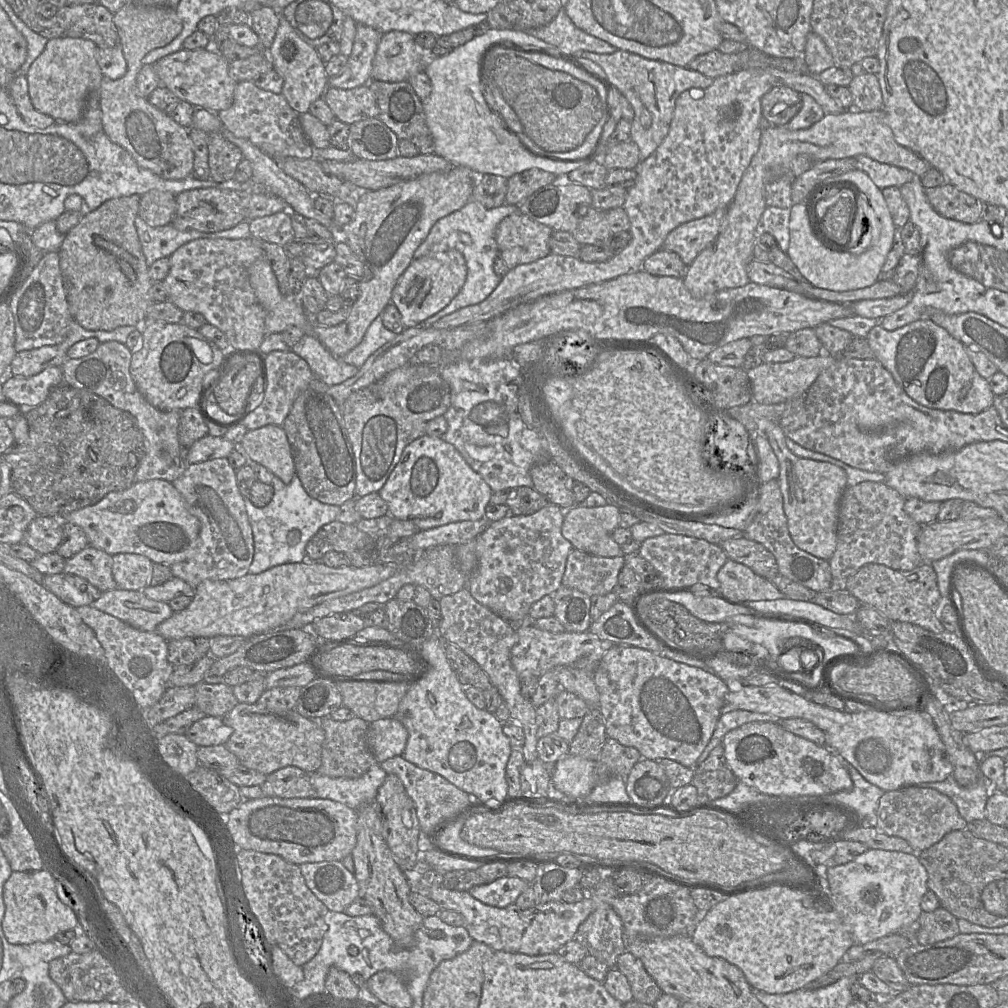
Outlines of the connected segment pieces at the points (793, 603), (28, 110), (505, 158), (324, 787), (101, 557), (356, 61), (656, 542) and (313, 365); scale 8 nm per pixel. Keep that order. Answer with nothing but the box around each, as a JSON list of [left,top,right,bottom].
[[743,598,861,634],[8,75,56,129],[423,28,590,179],[310,761,387,810],[63,545,117,592],[328,24,381,89],[639,533,728,592],[292,334,359,386]]

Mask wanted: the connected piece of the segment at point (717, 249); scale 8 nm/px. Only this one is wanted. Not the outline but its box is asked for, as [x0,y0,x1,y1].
[683,109,930,298]

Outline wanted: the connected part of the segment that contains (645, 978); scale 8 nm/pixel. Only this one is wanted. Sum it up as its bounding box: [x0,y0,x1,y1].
[616,951,663,1006]

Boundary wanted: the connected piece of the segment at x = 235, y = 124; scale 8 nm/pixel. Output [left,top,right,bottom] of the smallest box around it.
[217,81,315,159]

